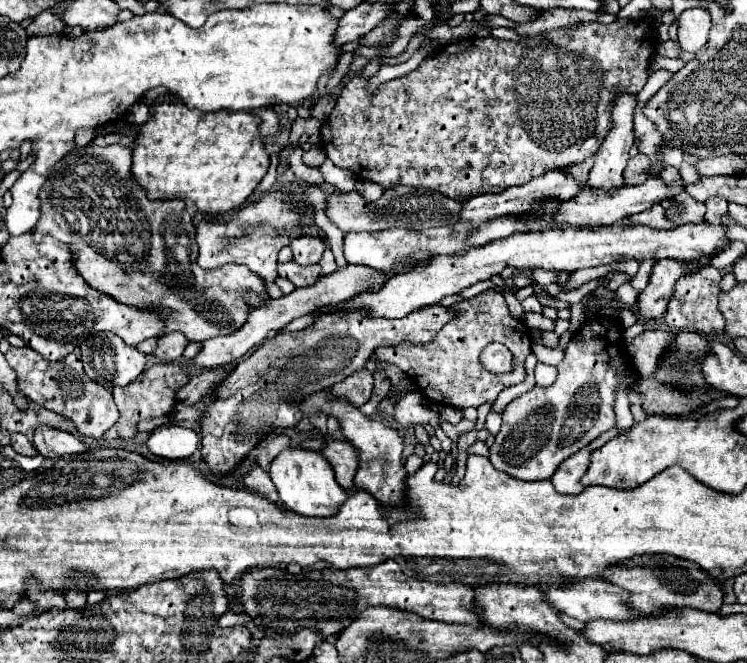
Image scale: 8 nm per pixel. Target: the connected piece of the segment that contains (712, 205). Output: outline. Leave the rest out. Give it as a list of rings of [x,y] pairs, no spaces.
[[[714,196],[710,197],[705,203],[706,214],[705,221],[712,225],[720,225],[721,217],[728,211],[728,202],[724,197]]]

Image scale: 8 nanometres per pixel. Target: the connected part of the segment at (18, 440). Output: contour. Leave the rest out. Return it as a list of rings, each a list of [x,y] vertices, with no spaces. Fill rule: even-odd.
[[[12,433],[12,435],[10,435],[10,445],[12,445],[14,451],[18,451],[20,455],[28,455],[28,457],[38,455],[38,451],[36,451],[34,445],[32,445],[32,441],[30,441],[26,435],[22,435],[22,433]]]

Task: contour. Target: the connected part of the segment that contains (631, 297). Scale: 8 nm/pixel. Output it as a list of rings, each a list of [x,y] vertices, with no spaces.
[[[630,281],[622,283],[616,291],[614,291],[614,303],[622,303],[626,307],[632,307],[632,303],[636,303],[636,297],[638,297],[638,291],[630,285]]]

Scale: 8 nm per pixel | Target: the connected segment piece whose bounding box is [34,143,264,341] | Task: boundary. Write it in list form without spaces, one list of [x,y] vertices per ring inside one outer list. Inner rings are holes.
[[[86,145],[86,147],[78,147],[74,151],[70,151],[62,161],[58,161],[48,177],[48,181],[44,183],[42,191],[40,191],[40,199],[42,199],[42,217],[40,221],[36,223],[34,227],[34,239],[40,241],[44,235],[52,235],[56,237],[58,241],[66,243],[72,253],[74,253],[74,261],[76,261],[76,269],[78,273],[86,279],[88,285],[92,285],[94,289],[126,303],[126,305],[132,305],[132,307],[168,307],[168,309],[174,309],[174,315],[168,317],[166,321],[166,327],[164,327],[164,333],[172,333],[172,331],[182,331],[188,341],[206,341],[214,335],[228,335],[228,333],[234,333],[236,329],[240,329],[250,313],[248,305],[244,303],[242,299],[242,291],[244,289],[254,289],[254,291],[260,291],[264,293],[264,283],[260,279],[260,275],[252,273],[248,267],[244,265],[224,265],[220,269],[212,269],[212,271],[206,271],[202,267],[196,265],[196,257],[198,257],[198,245],[196,245],[196,231],[194,231],[194,225],[192,225],[192,219],[190,215],[184,211],[184,203],[178,201],[178,199],[170,199],[170,203],[152,203],[148,197],[146,197],[146,191],[142,187],[138,187],[130,175],[130,165],[132,165],[132,149],[128,147],[120,147],[120,145],[110,145],[110,147],[96,147],[96,145]]]

